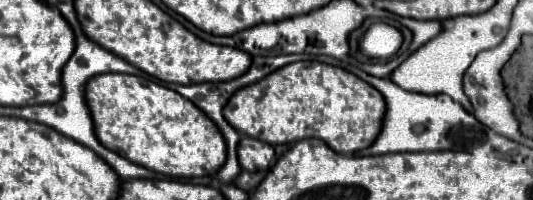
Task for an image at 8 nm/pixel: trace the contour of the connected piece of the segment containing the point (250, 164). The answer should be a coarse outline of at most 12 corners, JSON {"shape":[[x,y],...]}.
{"shape":[[243,136],[237,148],[243,170],[267,170],[273,146]]}

